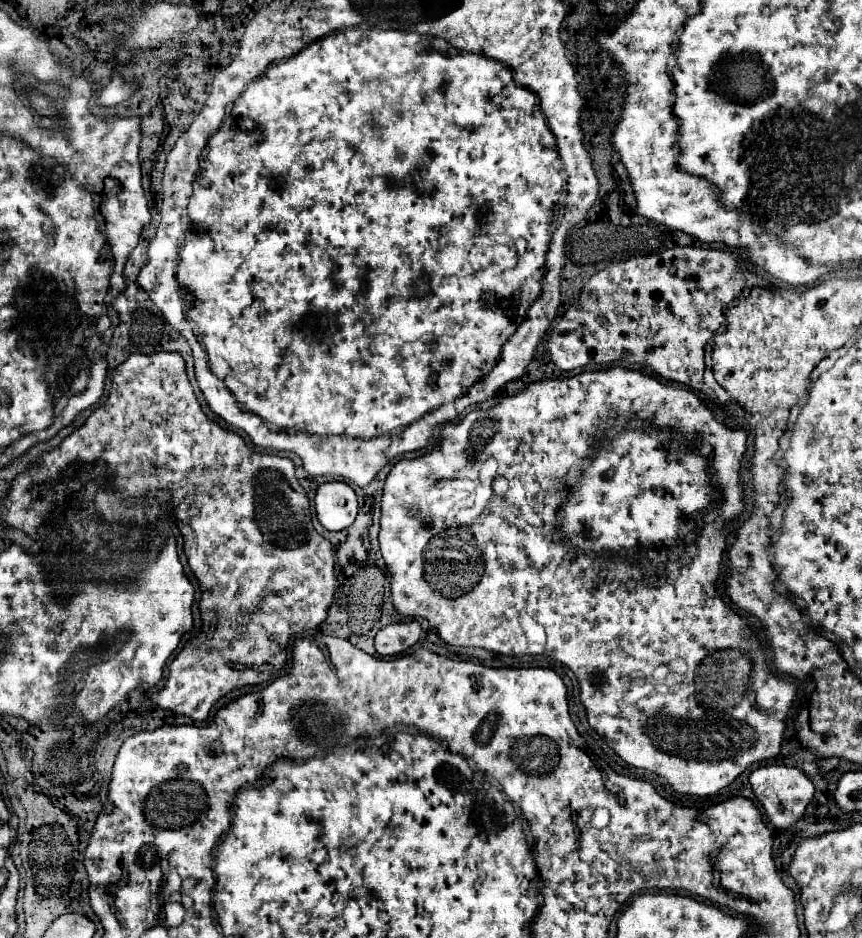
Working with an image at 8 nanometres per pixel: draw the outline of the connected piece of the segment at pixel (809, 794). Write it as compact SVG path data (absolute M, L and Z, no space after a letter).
M767 765L759 767L749 775L753 793L757 795L767 819L777 827L777 829L787 829L795 825L795 821L805 813L805 807L813 799L815 785L811 779L797 767L785 767L785 765Z

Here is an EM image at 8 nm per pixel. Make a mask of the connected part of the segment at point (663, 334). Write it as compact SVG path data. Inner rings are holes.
M673 247L661 253L619 261L589 279L577 305L569 307L567 313L559 319L559 323L555 323L551 335L547 337L547 351L561 371L591 365L593 361L622 362L626 365L636 363L641 366L649 365L665 379L673 379L693 387L693 391L701 391L705 369L705 343L723 323L723 309L745 289L745 277L737 277L745 275L745 271L741 269L745 267L735 257L735 253L697 247Z

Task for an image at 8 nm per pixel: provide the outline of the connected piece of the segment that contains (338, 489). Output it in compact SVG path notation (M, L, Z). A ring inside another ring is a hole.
M329 481L319 485L315 495L317 519L327 531L347 529L359 511L357 495L345 481Z

